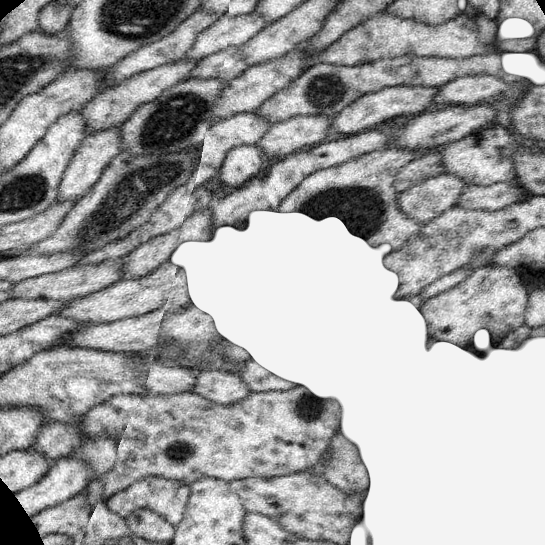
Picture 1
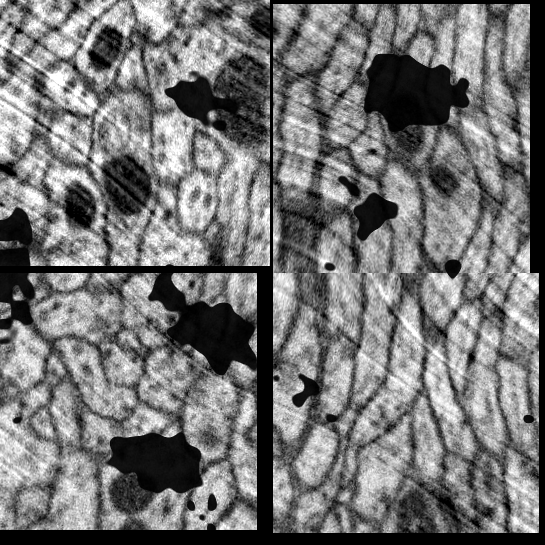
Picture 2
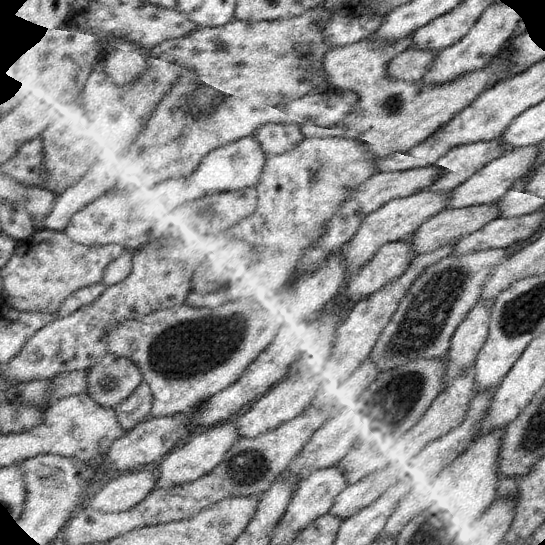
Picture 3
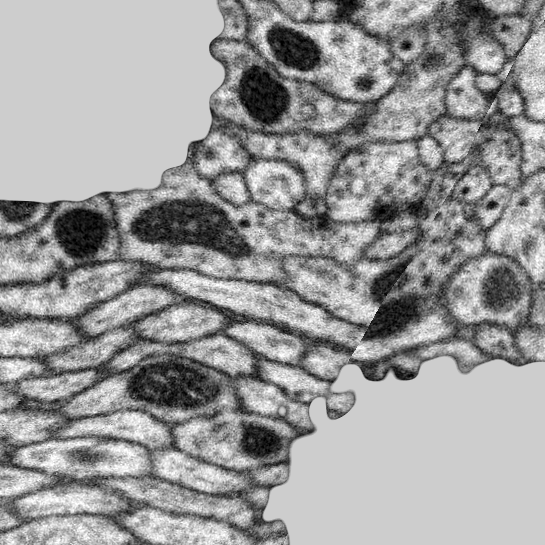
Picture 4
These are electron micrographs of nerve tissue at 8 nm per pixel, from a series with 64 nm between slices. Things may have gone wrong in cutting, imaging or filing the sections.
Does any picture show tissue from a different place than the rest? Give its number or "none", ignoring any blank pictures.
none

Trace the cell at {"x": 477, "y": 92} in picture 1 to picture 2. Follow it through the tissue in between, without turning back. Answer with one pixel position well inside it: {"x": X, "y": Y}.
{"x": 315, "y": 460}

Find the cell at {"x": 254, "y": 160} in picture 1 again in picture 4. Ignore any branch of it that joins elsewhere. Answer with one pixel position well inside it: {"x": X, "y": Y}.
{"x": 278, "y": 347}

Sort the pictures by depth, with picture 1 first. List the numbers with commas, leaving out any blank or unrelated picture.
1, 3, 4, 2

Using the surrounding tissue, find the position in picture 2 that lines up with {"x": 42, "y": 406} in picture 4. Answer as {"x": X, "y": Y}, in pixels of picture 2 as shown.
{"x": 426, "y": 15}

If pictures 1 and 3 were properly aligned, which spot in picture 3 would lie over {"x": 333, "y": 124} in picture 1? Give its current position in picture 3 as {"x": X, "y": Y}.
{"x": 225, "y": 438}

